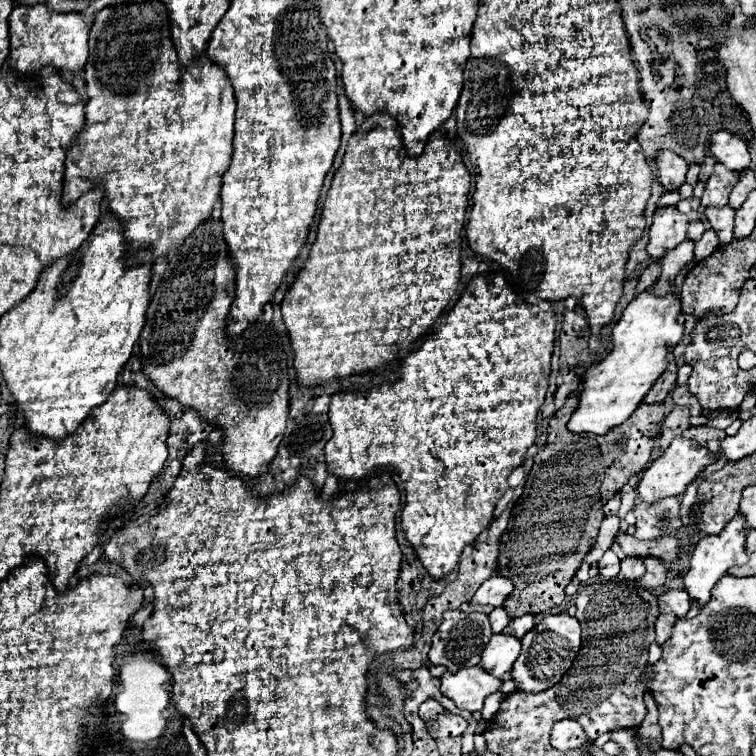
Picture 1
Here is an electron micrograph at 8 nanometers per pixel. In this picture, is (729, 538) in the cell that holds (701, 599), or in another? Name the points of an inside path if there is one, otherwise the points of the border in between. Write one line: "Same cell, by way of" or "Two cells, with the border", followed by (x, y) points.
Same cell, by way of (723, 540)

